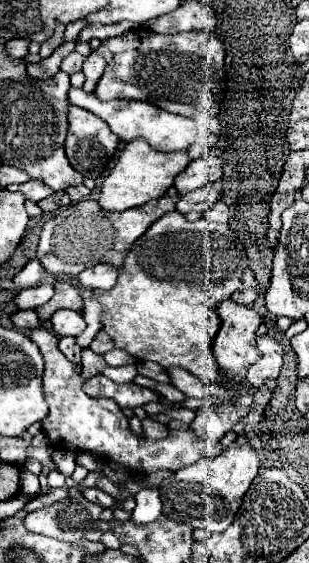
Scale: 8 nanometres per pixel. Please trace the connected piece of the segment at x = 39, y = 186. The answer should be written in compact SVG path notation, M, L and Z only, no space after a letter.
M29 180L25 184L19 184L17 190L23 192L23 196L27 200L33 200L33 202L39 202L39 200L43 200L43 198L47 198L47 196L53 194L53 190L47 184L43 184L41 180Z

